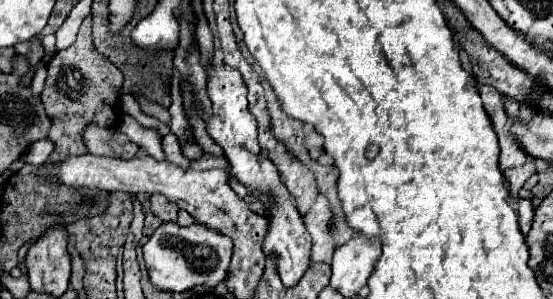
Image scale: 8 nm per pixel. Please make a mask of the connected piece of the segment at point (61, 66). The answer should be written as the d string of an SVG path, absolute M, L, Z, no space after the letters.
M87 16L79 28L77 40L67 48L53 56L47 64L47 82L43 90L45 112L51 118L51 128L47 138L55 144L47 162L55 162L55 158L79 156L87 154L83 144L83 130L89 124L97 124L103 128L111 128L111 116L115 110L115 124L119 122L119 90L123 84L123 74L117 66L113 66L107 58L103 58L91 40L91 16Z

